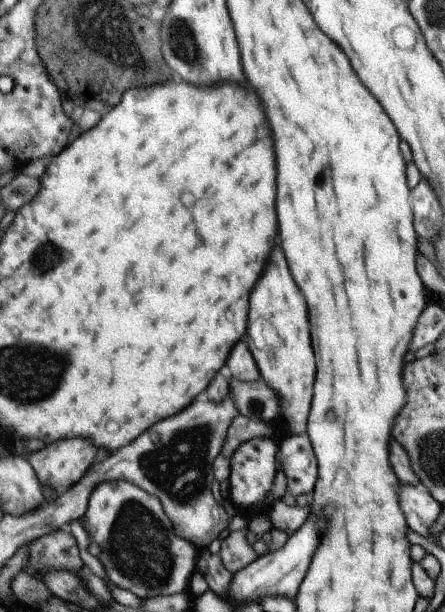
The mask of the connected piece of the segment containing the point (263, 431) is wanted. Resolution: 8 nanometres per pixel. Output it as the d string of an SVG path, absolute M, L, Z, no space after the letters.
M236 417L234 423L228 429L228 435L224 439L224 447L222 447L222 454L226 459L231 459L237 447L244 445L248 439L252 437L270 437L272 429L264 425L264 421L254 421L248 417Z

